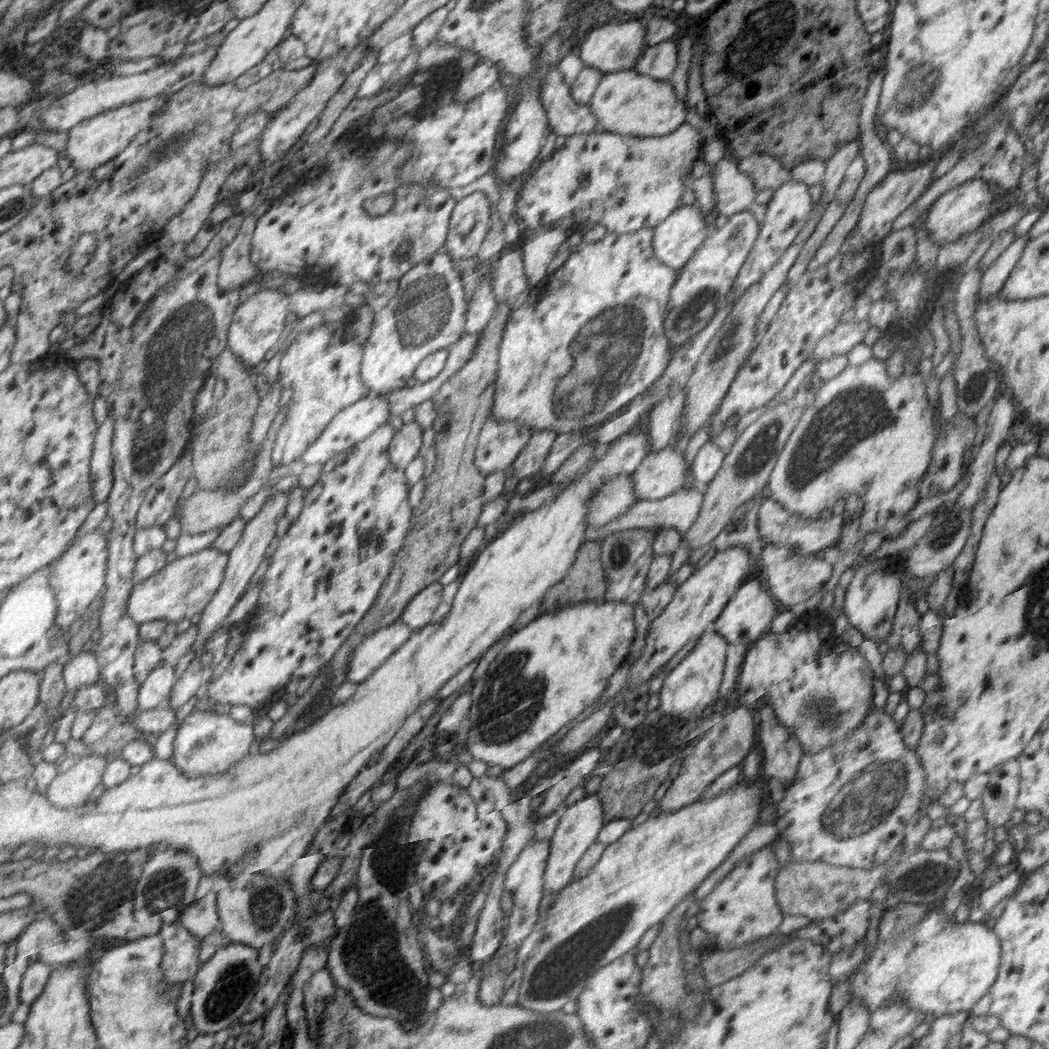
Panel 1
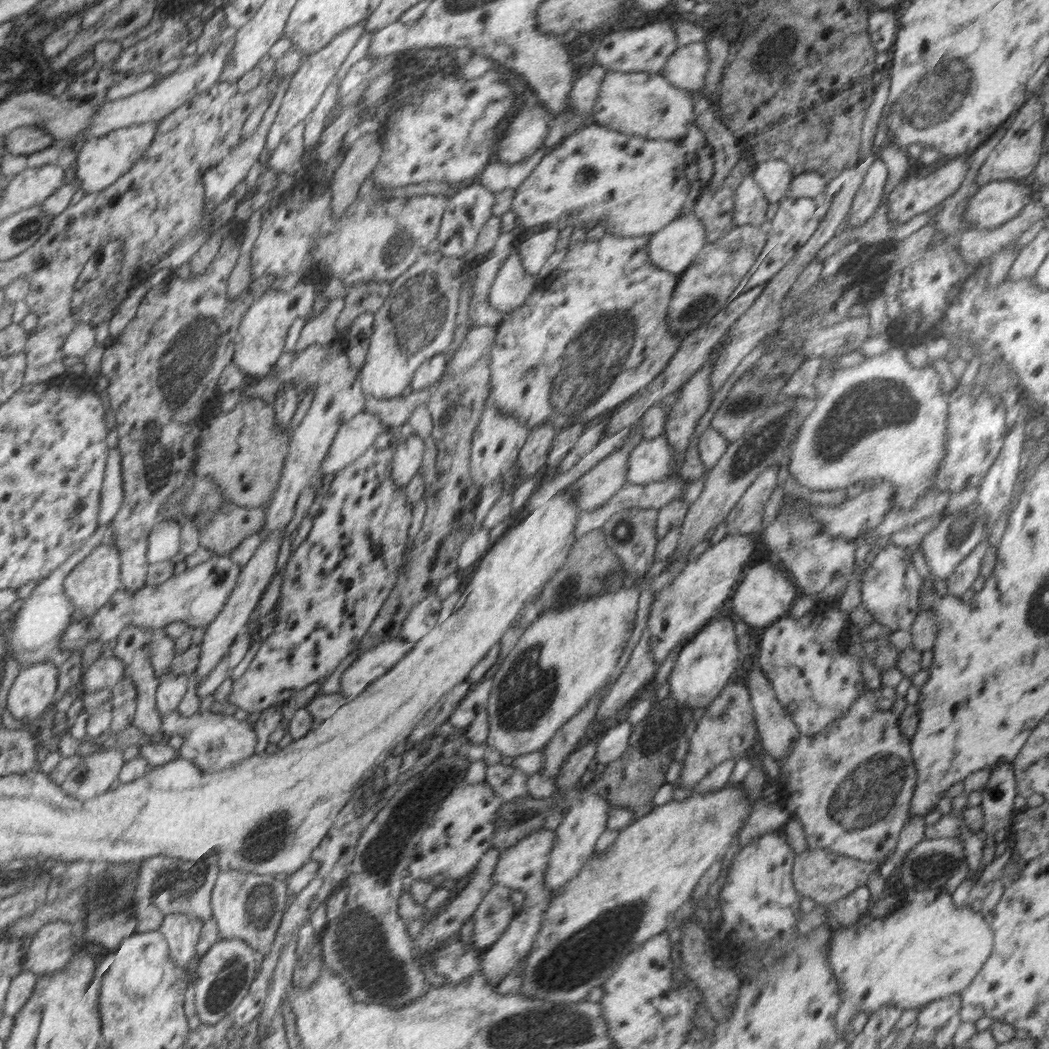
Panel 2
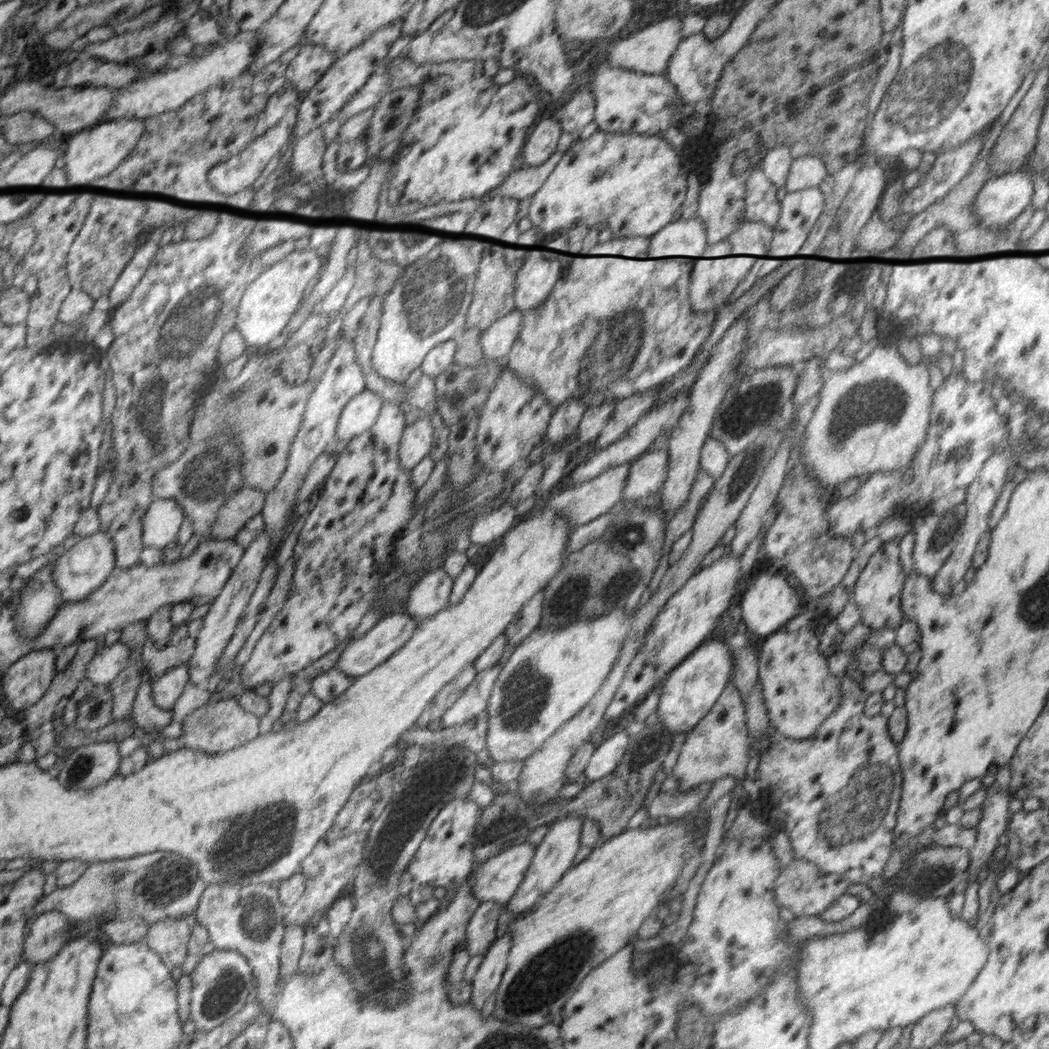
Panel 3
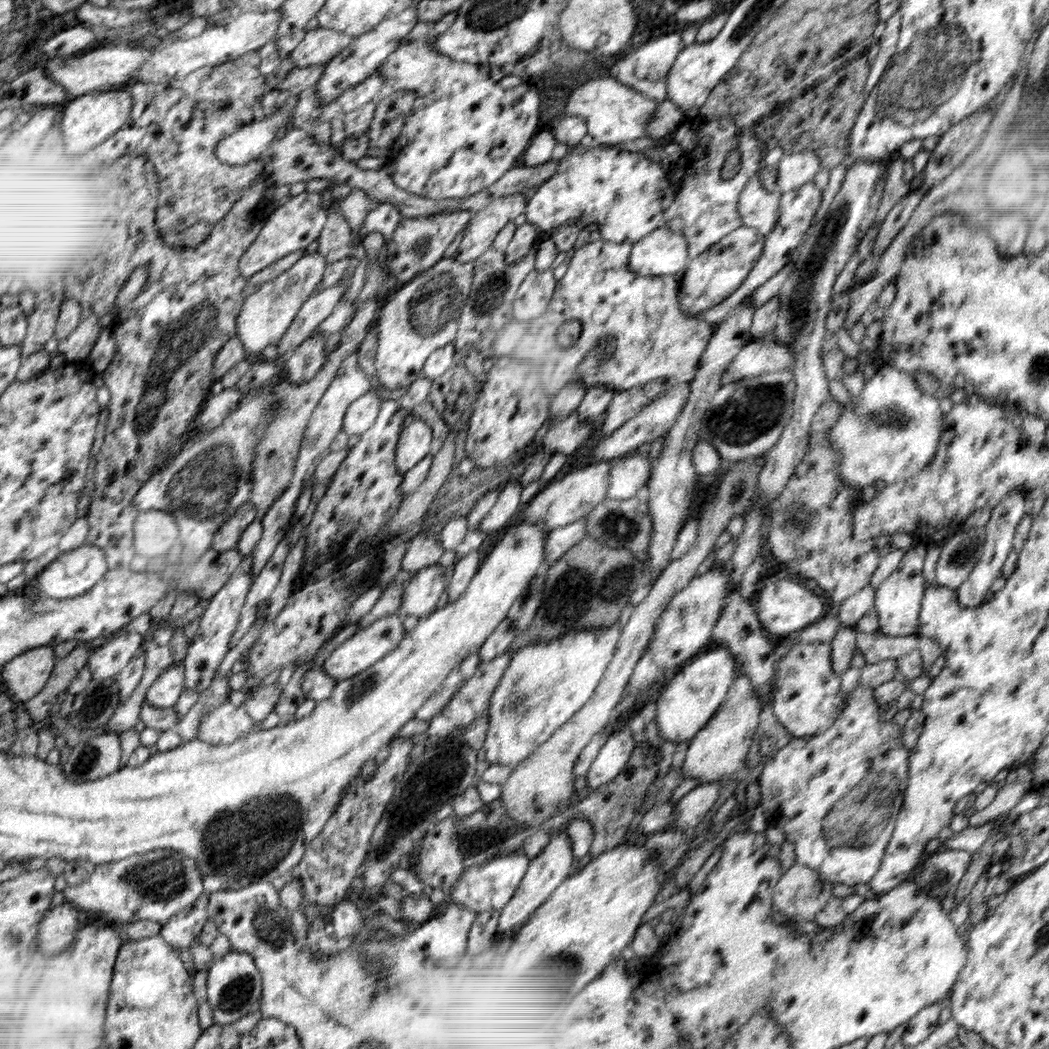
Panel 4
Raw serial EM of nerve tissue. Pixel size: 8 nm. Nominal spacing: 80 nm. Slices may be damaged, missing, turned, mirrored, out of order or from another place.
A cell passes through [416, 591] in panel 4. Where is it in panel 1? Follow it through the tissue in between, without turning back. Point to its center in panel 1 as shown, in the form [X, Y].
[421, 609]

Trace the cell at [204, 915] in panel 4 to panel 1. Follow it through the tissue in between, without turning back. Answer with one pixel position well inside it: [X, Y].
[182, 949]

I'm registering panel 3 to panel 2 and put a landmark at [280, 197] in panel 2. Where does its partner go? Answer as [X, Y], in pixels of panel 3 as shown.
[293, 204]

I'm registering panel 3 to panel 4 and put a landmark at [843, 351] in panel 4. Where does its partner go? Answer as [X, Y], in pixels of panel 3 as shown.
[841, 336]

